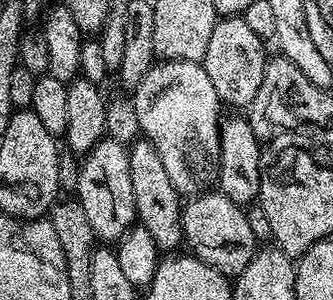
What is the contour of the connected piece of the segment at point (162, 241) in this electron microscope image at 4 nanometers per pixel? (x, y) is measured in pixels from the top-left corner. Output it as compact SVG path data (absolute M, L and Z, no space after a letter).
M140 137L129 147L129 173L133 177L133 199L135 201L135 214L141 220L141 225L149 229L160 252L171 253L174 247L181 248L185 243L183 233L183 209L181 196L173 181L169 181L169 172L161 161L161 153L146 137Z

